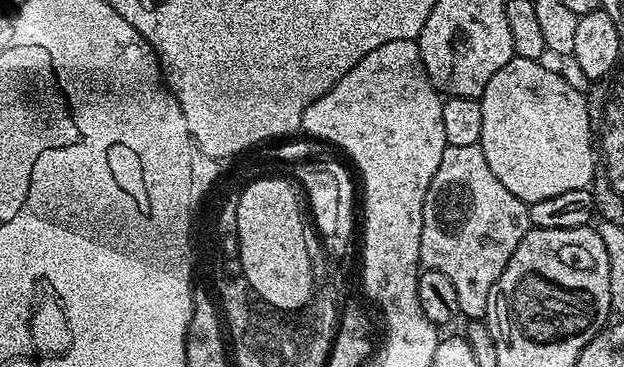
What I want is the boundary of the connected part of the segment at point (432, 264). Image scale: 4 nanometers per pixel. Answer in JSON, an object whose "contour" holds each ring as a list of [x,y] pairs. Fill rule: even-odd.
{"contour":[[[447,145],[444,156],[440,156],[440,168],[436,168],[436,176],[432,176],[432,184],[428,184],[428,192],[424,196],[418,260],[425,269],[444,272],[444,276],[452,280],[459,311],[467,314],[467,319],[485,319],[492,288],[500,280],[508,260],[512,260],[512,252],[516,252],[520,240],[524,240],[531,228],[529,205],[512,196],[512,192],[496,180],[492,168],[488,168],[488,160],[484,160],[481,145]]]}

